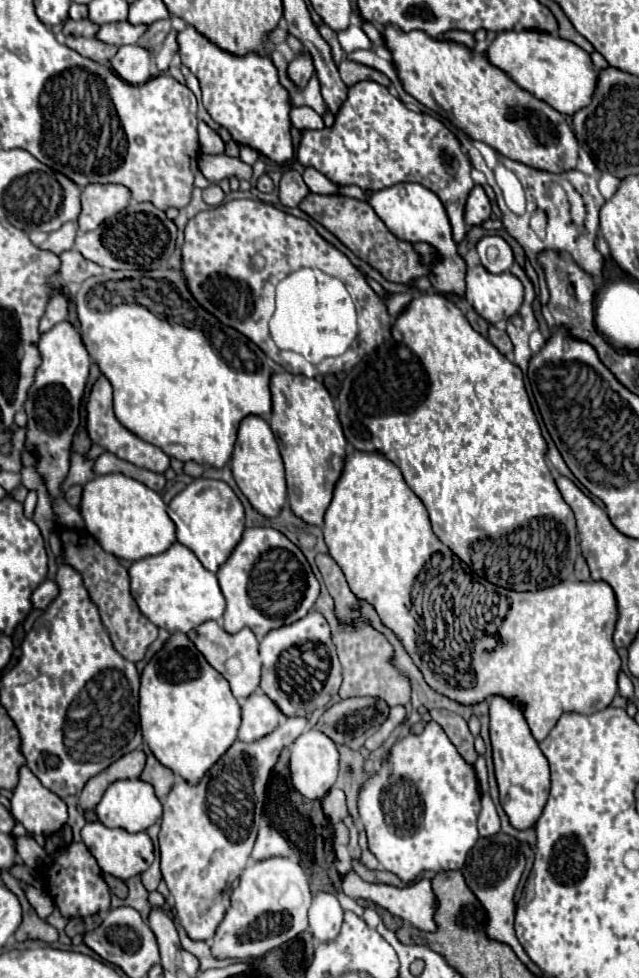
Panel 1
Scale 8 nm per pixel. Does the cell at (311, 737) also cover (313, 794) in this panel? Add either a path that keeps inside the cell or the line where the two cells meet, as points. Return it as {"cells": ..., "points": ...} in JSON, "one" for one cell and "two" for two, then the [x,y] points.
{"cells":"one","points":[[316,766]]}

